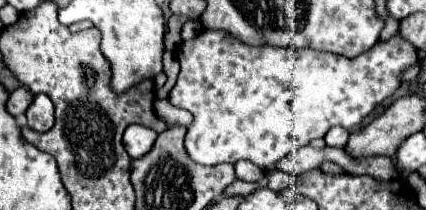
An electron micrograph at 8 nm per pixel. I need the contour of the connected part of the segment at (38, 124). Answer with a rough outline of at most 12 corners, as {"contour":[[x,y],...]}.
{"contour":[[37,94],[27,110],[27,126],[47,132],[53,126],[53,102]]}

